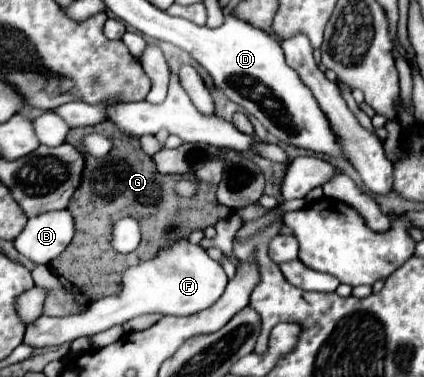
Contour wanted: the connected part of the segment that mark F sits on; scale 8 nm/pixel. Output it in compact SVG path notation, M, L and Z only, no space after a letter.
M177 238L173 240L171 246L161 248L155 258L127 268L123 272L121 284L123 286L117 294L91 302L89 308L79 314L63 318L41 316L41 320L35 320L35 324L31 324L31 328L25 330L23 344L33 348L71 344L81 336L93 336L105 332L113 326L125 324L127 320L143 314L171 314L171 316L197 314L209 308L213 302L217 302L217 298L223 294L227 286L227 274L221 264L209 258L203 246L191 244L189 238Z

